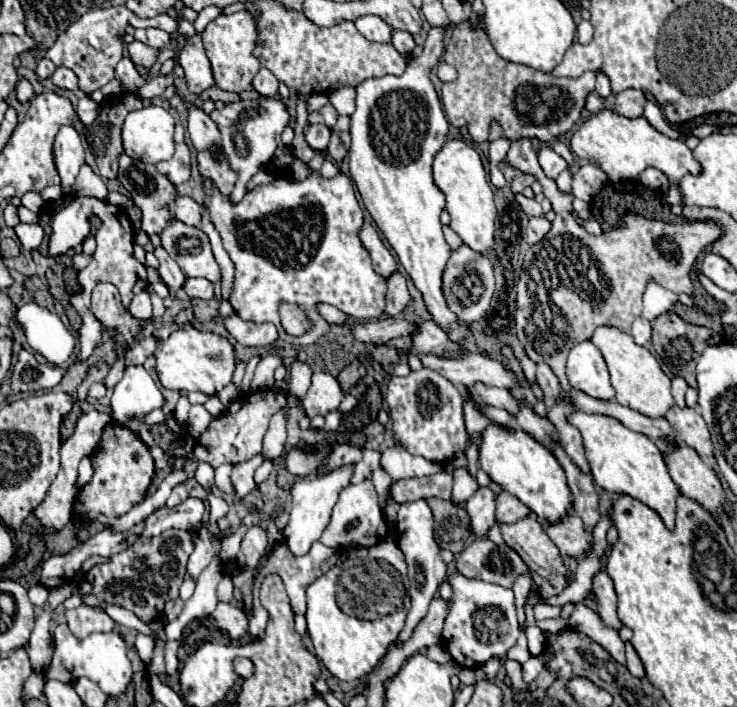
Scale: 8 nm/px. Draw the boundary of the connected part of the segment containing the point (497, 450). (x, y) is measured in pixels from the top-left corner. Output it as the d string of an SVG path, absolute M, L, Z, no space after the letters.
M489 423L479 441L479 467L491 477L491 481L501 485L503 491L509 491L535 511L541 523L557 523L573 511L573 497L567 487L563 467L545 445L529 437L523 429Z

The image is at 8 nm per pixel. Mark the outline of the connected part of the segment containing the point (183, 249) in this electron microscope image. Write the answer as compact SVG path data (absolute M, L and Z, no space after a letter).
M173 221L161 233L161 241L163 249L179 263L187 277L203 277L211 283L221 279L219 265L211 253L209 237L201 229Z

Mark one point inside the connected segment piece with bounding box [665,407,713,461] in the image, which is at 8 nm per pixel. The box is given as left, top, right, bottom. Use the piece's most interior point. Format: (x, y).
(688, 424)

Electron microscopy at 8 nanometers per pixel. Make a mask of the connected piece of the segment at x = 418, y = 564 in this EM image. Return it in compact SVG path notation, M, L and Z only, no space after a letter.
M413 501L413 503L403 503L399 507L399 515L397 515L397 543L407 559L409 565L409 595L411 595L411 609L407 613L407 621L403 631L397 637L397 643L405 643L411 635L413 629L419 625L419 621L427 615L429 603L435 597L441 581L447 577L447 565L443 563L441 555L439 555L439 547L433 539L433 513L427 505L427 501Z

